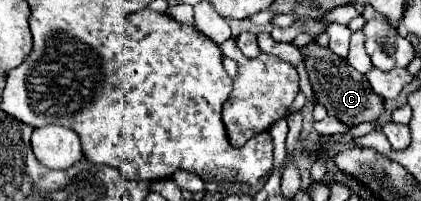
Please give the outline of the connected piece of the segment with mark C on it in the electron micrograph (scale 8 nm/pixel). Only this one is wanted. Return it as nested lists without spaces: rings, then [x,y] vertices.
[[[310,42],[300,48],[304,56],[304,66],[316,94],[316,100],[328,110],[328,116],[338,118],[346,126],[356,126],[362,122],[374,122],[384,114],[384,100],[376,96],[364,74],[356,72],[344,58],[336,56],[330,48],[322,48],[316,42]]]

